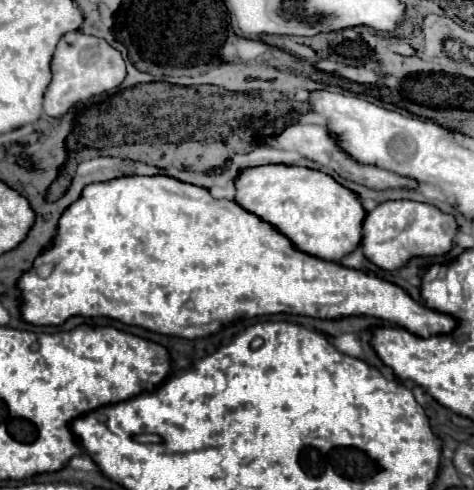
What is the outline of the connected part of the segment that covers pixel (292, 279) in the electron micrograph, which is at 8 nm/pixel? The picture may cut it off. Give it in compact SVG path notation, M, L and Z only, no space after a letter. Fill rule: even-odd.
M135 175L87 185L81 199L61 215L53 247L35 259L31 271L19 279L19 287L25 299L23 319L33 325L63 325L75 315L109 317L183 339L203 339L243 317L275 313L317 319L367 315L407 329L419 337L445 335L457 327L453 317L417 303L399 285L307 255L281 231L255 213L241 209L235 201L213 199L205 187L165 175Z

